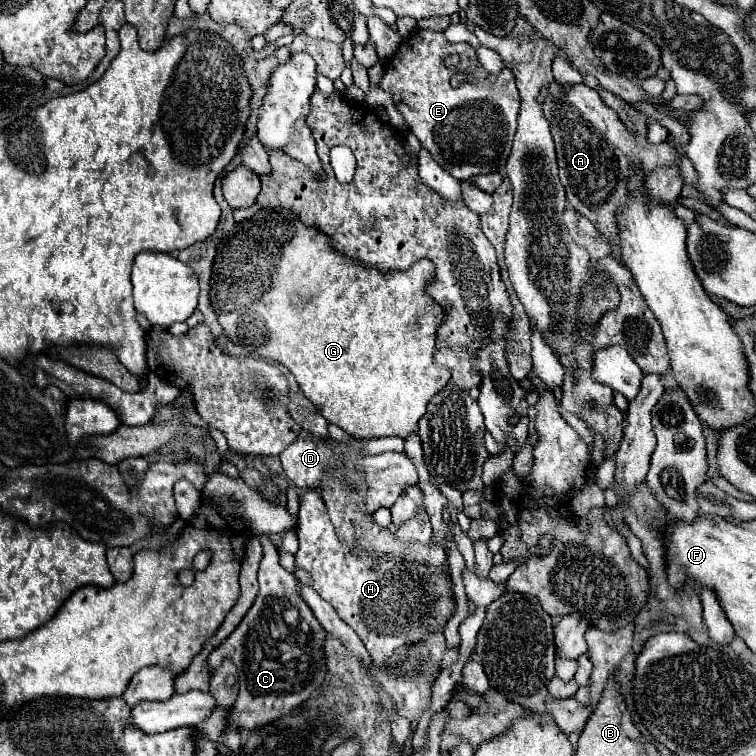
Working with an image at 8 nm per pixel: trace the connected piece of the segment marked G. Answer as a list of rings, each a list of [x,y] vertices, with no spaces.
[[[275,208],[275,210],[259,210],[251,218],[239,222],[217,246],[217,256],[215,256],[215,266],[211,272],[211,306],[217,314],[217,320],[223,328],[223,334],[237,346],[249,346],[251,352],[257,356],[265,358],[267,362],[281,364],[289,368],[289,372],[295,376],[301,392],[313,402],[317,412],[329,422],[339,428],[343,428],[349,436],[353,438],[379,438],[379,436],[399,436],[399,438],[409,438],[417,430],[419,418],[425,414],[429,400],[433,394],[437,394],[447,382],[449,382],[449,372],[445,368],[437,368],[433,362],[433,352],[435,352],[435,332],[443,322],[443,310],[441,306],[425,294],[427,282],[433,278],[433,264],[427,260],[417,262],[411,266],[407,272],[391,272],[391,274],[381,274],[377,270],[365,268],[361,264],[349,262],[349,258],[343,258],[337,254],[329,238],[321,234],[317,228],[309,228],[303,222],[299,222],[289,210],[285,208]]]

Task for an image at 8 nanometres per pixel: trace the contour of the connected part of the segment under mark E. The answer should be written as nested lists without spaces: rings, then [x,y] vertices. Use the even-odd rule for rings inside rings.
[[[417,30],[407,40],[401,42],[397,54],[385,64],[385,72],[379,80],[379,88],[393,94],[395,108],[403,114],[409,130],[413,136],[421,138],[421,148],[427,150],[437,164],[443,166],[453,178],[459,182],[469,180],[477,174],[493,174],[493,172],[505,172],[505,162],[511,150],[513,134],[517,128],[517,114],[519,114],[519,92],[515,86],[513,72],[505,66],[501,74],[493,76],[477,62],[475,50],[461,42],[461,44],[449,44],[443,38],[443,32],[431,32],[431,30]],[[449,54],[459,54],[461,60],[457,66],[447,66],[445,58]],[[457,70],[471,72],[469,82],[461,84],[459,88],[451,88],[449,78]]]

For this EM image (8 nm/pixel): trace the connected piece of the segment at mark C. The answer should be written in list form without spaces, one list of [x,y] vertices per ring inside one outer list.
[[[259,536],[265,556],[259,564],[259,596],[255,598],[255,604],[245,614],[241,624],[233,630],[233,634],[209,654],[207,668],[213,672],[221,664],[223,656],[229,656],[239,672],[239,698],[227,716],[225,730],[257,730],[261,726],[267,726],[269,722],[289,714],[293,708],[297,708],[303,700],[307,700],[313,690],[323,682],[325,678],[325,662],[323,662],[323,638],[325,630],[309,610],[305,602],[301,602],[297,594],[297,578],[281,568],[279,554],[275,546],[269,542],[267,536]]]

